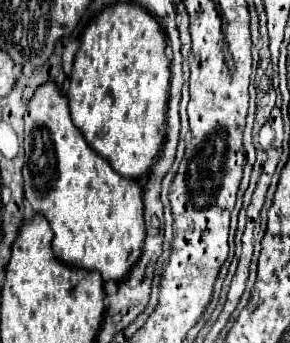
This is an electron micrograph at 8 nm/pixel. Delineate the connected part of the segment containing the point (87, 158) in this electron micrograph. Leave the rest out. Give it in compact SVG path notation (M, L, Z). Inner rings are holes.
M55 82L41 84L27 104L27 112L23 116L23 150L25 198L29 200L31 208L35 212L41 212L51 224L51 230L55 234L53 250L57 252L57 258L81 268L95 268L97 272L101 272L103 280L123 280L123 276L127 276L127 272L139 260L145 240L141 184L133 178L129 180L113 172L109 162L97 156L93 148L89 148L81 132L71 122L67 96Z

